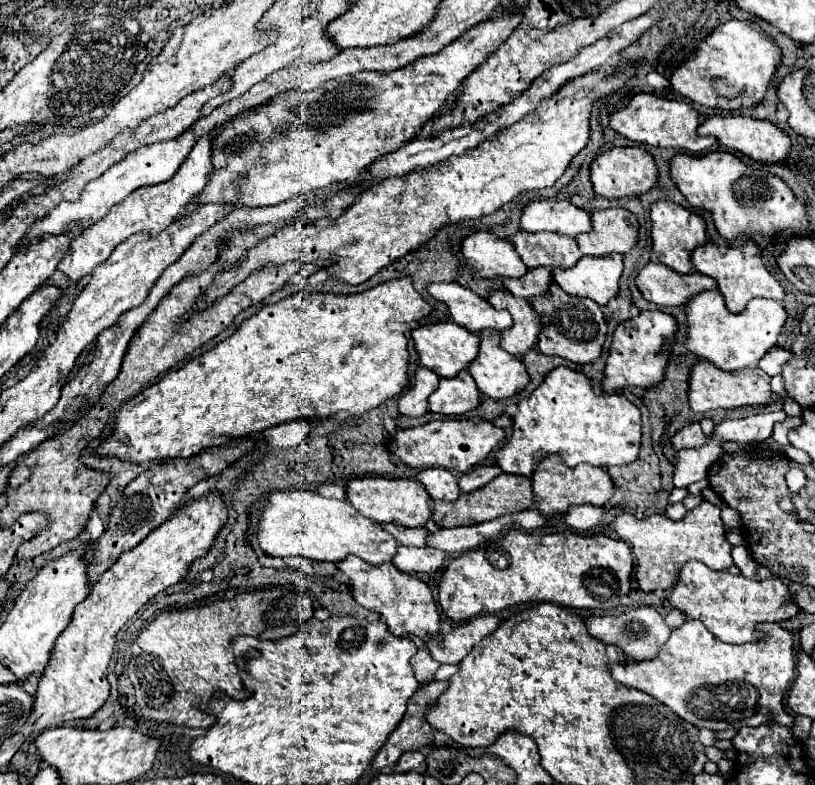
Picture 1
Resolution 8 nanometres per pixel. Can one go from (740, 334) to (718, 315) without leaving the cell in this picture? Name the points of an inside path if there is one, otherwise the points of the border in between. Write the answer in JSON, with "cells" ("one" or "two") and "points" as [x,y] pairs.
{"cells":"one","points":[[730,323]]}

